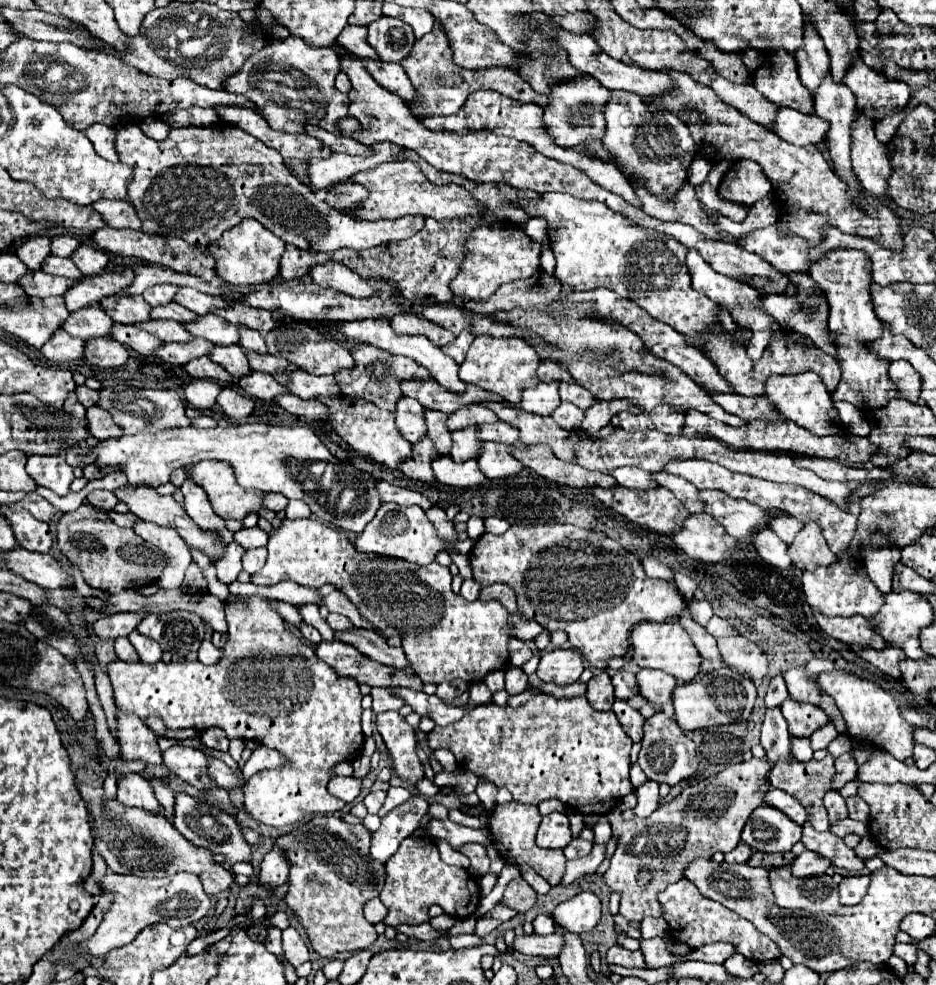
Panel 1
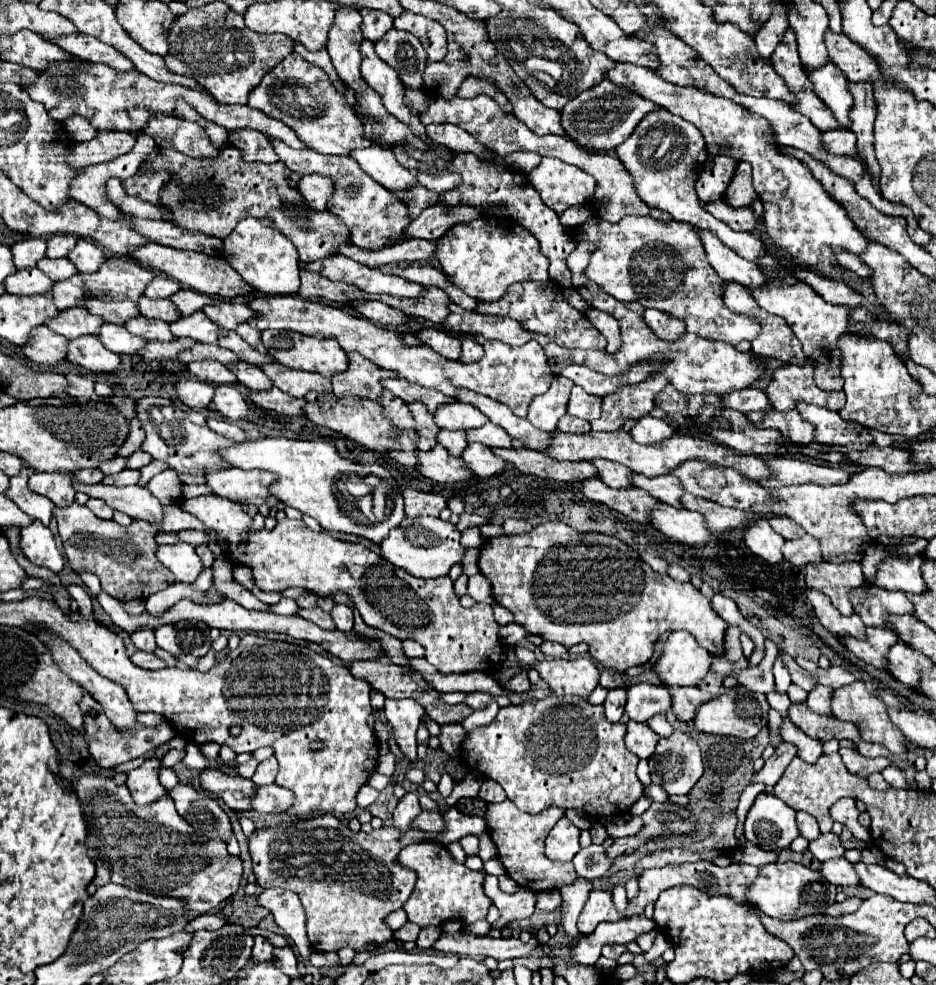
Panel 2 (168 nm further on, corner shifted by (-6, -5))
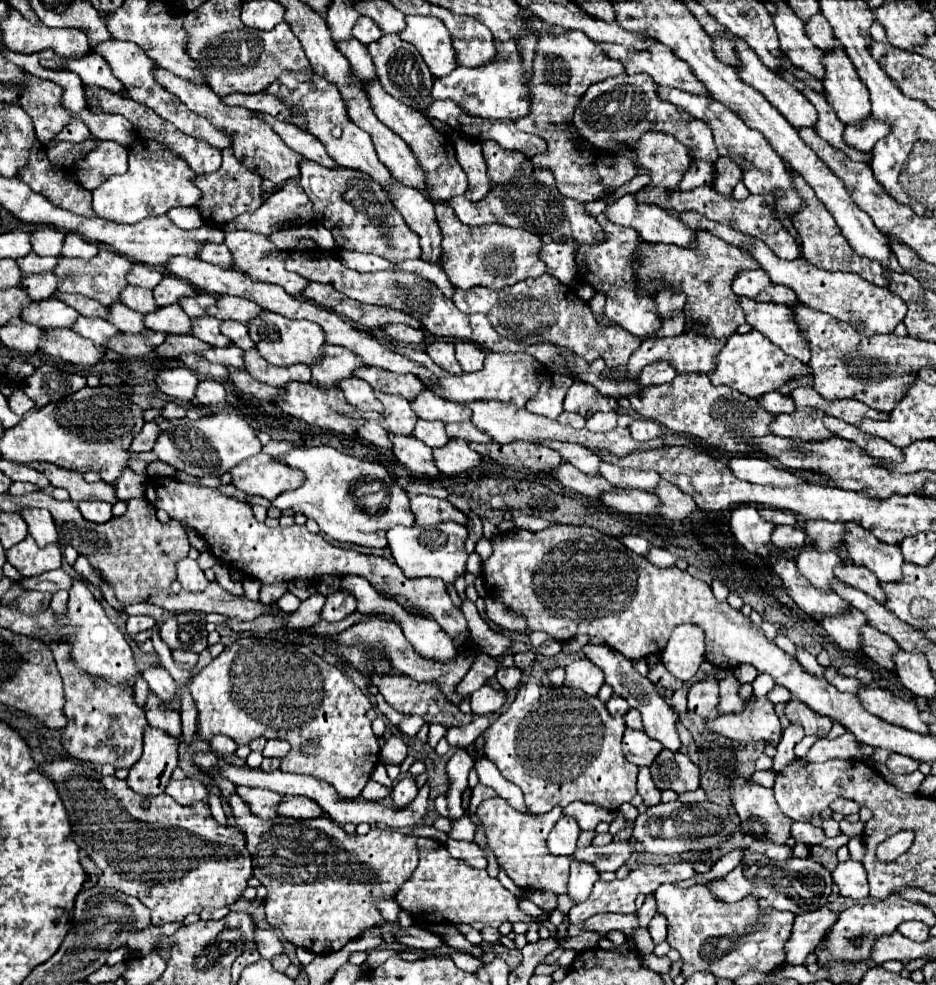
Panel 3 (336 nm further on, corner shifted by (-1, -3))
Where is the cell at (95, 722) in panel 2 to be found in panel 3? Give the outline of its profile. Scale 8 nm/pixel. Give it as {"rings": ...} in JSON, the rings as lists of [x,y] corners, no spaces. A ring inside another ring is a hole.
{"rings":[[[68,643],[50,645],[54,661],[64,681],[66,705],[64,715],[68,719],[66,729],[62,731],[64,749],[80,761],[90,761],[98,765],[114,765],[130,769],[142,757],[142,741],[144,729],[148,725],[144,707],[140,707],[134,699],[134,689],[130,685],[112,685],[106,679],[96,679],[86,671],[78,669],[70,655]]]}

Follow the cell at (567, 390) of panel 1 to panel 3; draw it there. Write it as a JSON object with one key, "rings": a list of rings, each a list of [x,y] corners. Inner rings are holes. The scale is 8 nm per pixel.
{"rings":[[[576,381],[564,399],[564,409],[580,413],[582,417],[590,417],[596,411],[610,411],[610,399],[600,395],[598,389],[594,389],[590,383]]]}

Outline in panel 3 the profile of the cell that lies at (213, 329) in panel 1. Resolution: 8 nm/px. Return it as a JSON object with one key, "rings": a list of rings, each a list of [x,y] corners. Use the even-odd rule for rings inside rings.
{"rings":[[[174,303],[146,313],[144,325],[152,331],[162,331],[166,335],[190,335],[192,319],[178,307],[178,303]]]}

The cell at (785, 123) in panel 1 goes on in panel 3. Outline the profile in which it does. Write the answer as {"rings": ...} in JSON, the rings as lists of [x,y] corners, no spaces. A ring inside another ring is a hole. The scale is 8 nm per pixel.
{"rings":[[[866,117],[860,125],[848,125],[844,131],[844,139],[848,145],[856,147],[858,151],[870,151],[878,139],[884,139],[890,133],[890,125]]]}

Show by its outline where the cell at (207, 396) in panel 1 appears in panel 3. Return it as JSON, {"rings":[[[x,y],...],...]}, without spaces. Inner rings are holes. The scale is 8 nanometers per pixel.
{"rings":[[[176,367],[176,369],[160,371],[156,377],[156,385],[164,395],[172,399],[192,401],[198,385],[198,377],[186,367]]]}

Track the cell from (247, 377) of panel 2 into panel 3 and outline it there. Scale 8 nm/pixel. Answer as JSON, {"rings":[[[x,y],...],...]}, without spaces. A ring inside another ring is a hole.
{"rings":[[[228,345],[228,347],[210,347],[202,353],[210,363],[220,363],[226,367],[244,367],[242,365],[242,349]]]}

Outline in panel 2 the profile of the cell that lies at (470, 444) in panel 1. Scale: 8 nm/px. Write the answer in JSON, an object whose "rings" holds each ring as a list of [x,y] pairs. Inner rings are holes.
{"rings":[[[441,431],[439,433],[439,443],[453,455],[453,457],[461,457],[463,449],[467,447],[467,439],[465,439],[465,431]]]}

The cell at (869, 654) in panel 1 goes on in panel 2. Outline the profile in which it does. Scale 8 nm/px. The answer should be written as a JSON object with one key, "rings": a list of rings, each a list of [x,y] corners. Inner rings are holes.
{"rings":[[[867,627],[867,639],[865,641],[845,637],[845,647],[855,657],[863,659],[865,663],[869,663],[877,669],[887,669],[887,665],[889,665],[887,651],[897,641],[899,641],[899,637],[895,633],[891,633],[889,629],[871,629],[871,627]]]}

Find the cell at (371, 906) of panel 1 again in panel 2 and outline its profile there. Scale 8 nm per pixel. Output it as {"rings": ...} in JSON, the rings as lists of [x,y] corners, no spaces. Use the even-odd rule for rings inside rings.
{"rings":[[[397,909],[397,911],[389,913],[389,915],[385,917],[385,921],[387,921],[387,925],[395,931],[395,929],[399,929],[399,927],[403,927],[403,925],[407,923],[407,917],[405,917],[405,911],[403,911],[403,909]]]}

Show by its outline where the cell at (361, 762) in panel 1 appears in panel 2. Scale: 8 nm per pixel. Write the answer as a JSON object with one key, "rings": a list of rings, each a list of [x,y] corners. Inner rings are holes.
{"rings":[[[387,753],[385,757],[379,757],[375,771],[377,771],[377,773],[381,773],[381,775],[391,777],[391,775],[393,775],[393,771],[395,771],[395,757],[393,757],[391,753]]]}

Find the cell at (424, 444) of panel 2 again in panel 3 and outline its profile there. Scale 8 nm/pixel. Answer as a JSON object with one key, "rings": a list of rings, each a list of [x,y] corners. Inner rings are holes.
{"rings":[[[376,391],[376,399],[384,405],[384,429],[398,435],[412,435],[418,417],[414,415],[410,403],[400,395],[386,395],[382,391]]]}

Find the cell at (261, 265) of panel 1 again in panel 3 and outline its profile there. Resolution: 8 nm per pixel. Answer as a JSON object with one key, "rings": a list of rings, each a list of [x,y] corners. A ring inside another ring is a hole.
{"rings":[[[232,231],[232,233],[226,233],[226,241],[224,243],[232,251],[232,255],[234,255],[236,269],[246,273],[250,279],[260,281],[260,283],[280,285],[280,287],[284,287],[286,293],[290,293],[294,297],[302,297],[302,291],[306,289],[308,281],[302,275],[298,275],[298,273],[286,271],[286,267],[284,267],[286,253],[276,249],[274,243],[270,243],[270,239],[266,235],[254,235],[250,231]]]}

